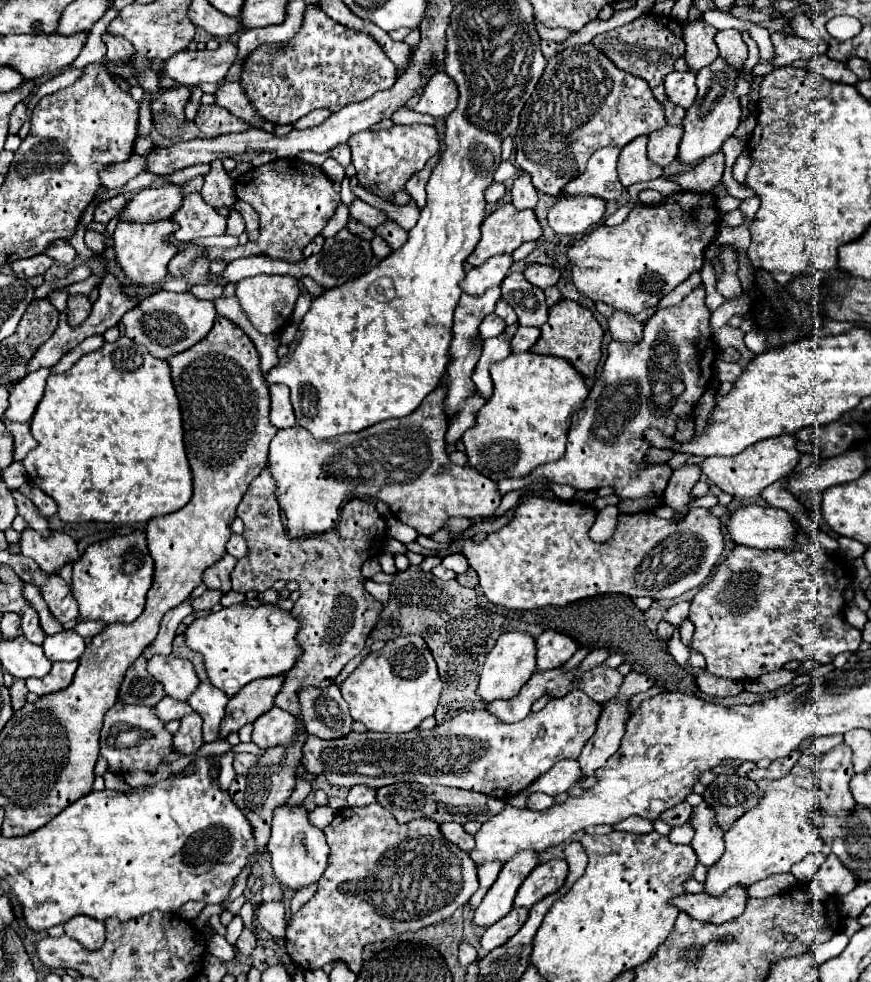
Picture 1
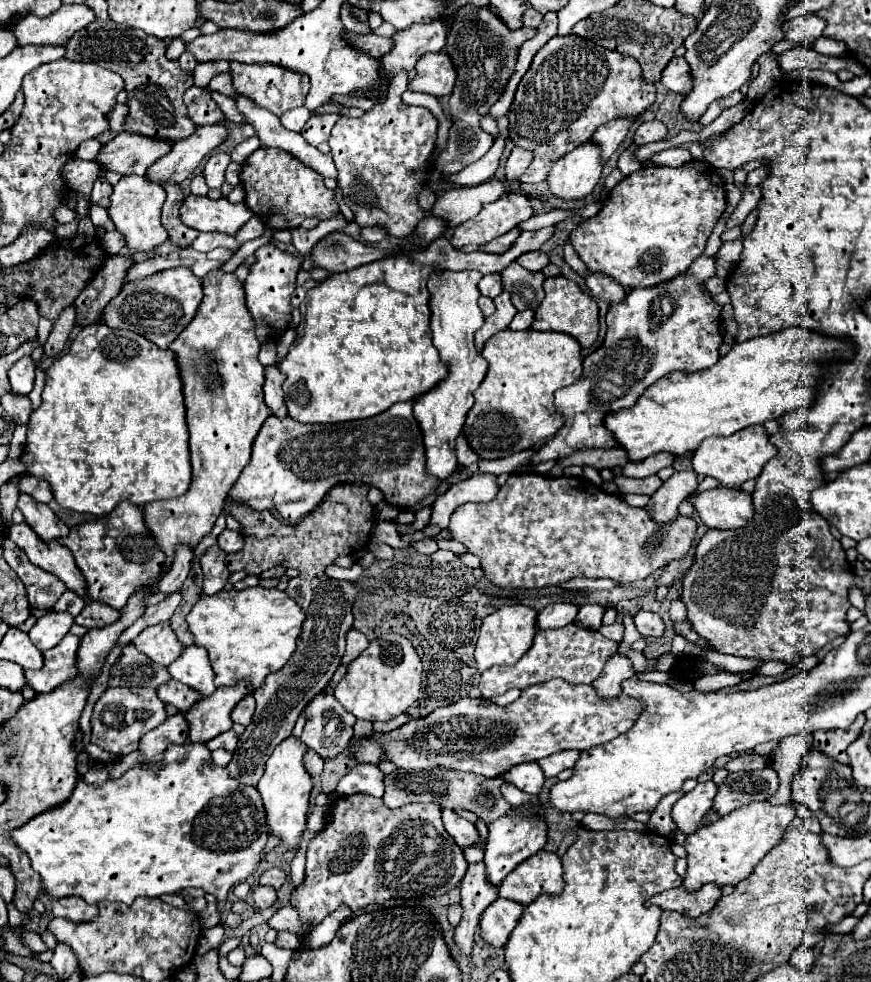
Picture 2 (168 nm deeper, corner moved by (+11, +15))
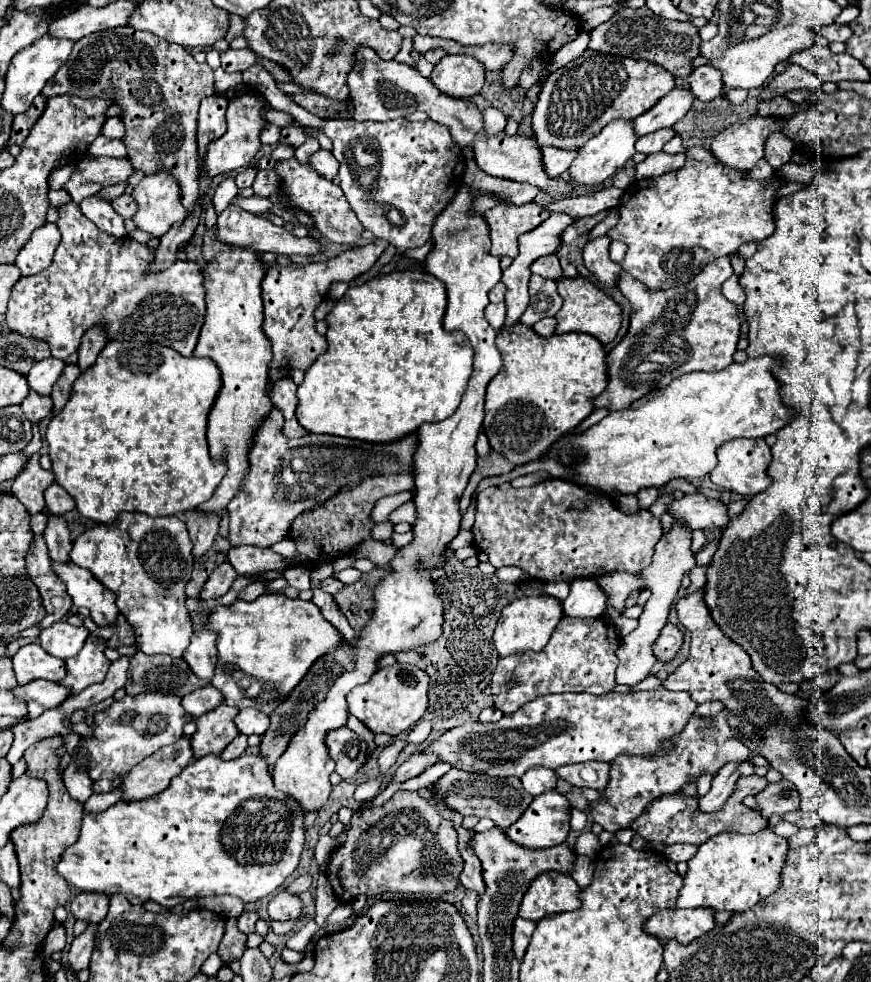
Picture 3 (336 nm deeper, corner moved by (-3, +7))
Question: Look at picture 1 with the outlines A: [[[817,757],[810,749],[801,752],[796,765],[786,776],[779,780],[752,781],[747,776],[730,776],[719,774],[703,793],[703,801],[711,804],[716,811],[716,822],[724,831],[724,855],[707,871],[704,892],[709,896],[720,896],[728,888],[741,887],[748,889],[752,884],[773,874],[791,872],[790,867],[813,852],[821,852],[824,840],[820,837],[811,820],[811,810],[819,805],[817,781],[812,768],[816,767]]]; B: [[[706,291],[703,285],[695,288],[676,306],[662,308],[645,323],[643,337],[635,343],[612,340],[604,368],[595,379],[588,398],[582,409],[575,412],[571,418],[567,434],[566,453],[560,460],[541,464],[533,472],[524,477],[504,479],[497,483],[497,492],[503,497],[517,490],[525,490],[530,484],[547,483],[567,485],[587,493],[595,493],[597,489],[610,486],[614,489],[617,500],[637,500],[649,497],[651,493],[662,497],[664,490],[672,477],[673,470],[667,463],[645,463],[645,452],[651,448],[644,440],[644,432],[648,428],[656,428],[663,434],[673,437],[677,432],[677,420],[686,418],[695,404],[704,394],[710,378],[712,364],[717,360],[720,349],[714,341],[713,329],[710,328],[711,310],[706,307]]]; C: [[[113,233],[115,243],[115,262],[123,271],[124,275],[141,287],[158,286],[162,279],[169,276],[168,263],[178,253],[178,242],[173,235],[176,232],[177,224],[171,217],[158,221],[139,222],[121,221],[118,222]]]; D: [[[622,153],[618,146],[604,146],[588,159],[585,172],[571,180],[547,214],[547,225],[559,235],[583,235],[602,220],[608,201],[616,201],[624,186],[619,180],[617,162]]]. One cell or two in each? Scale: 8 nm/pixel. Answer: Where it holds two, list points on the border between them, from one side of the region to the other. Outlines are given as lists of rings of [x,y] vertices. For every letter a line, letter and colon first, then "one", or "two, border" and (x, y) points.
A: two, border (756, 781), (755, 783), (762, 792), (758, 803), (752, 809), (746, 811), (724, 833)
B: one
C: one
D: two, border (562, 194), (597, 195), (607, 201)

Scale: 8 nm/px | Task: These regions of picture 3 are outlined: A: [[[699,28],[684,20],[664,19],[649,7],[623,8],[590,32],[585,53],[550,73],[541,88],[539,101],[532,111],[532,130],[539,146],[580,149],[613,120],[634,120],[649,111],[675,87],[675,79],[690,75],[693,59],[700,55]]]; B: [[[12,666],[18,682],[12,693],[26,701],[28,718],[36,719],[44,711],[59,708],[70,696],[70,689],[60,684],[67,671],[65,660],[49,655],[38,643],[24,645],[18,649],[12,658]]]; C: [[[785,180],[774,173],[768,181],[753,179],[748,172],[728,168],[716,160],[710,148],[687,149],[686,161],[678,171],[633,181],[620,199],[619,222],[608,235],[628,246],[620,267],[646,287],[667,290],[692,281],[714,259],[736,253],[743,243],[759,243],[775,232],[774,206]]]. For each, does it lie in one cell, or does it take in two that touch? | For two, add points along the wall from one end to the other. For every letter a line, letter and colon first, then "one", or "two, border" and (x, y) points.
A: two, border (587, 48), (654, 62), (664, 67), (675, 78)
B: two, border (59, 682), (38, 678), (18, 686)
C: one

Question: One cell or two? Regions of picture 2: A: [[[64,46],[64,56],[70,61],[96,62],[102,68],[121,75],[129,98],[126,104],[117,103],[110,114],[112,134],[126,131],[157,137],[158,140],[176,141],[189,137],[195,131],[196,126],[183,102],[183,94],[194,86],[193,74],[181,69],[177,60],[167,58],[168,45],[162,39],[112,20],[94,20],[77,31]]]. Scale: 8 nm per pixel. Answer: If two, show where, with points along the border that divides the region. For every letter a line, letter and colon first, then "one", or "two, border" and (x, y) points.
A: two, border (126, 104), (128, 107), (128, 113), (124, 121), (124, 128), (126, 130)

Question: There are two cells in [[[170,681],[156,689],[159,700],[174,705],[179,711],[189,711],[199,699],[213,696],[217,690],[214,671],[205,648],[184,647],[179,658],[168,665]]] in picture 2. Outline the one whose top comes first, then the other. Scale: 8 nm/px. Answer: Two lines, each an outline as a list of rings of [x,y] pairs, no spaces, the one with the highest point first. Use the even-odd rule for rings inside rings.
[[[198,645],[184,647],[179,658],[168,665],[171,679],[194,689],[199,699],[213,696],[217,690],[214,682],[214,671],[205,648]]]
[[[170,679],[167,683],[156,689],[159,700],[164,704],[174,705],[179,711],[189,711],[198,703],[198,693],[185,685]]]

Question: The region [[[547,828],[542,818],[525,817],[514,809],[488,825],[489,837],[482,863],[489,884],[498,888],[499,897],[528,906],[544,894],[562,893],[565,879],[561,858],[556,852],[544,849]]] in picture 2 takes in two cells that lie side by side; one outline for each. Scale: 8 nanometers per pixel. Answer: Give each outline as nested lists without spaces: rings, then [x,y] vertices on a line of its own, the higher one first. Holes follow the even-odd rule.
[[[511,809],[508,814],[503,815],[494,823],[488,825],[489,837],[487,844],[484,846],[484,858],[482,863],[485,864],[485,874],[489,884],[499,888],[501,882],[517,865],[528,860],[535,853],[544,849],[547,841],[547,825],[542,818],[529,818],[522,816],[518,810]]]
[[[540,849],[517,865],[501,882],[499,897],[528,906],[544,894],[557,896],[565,885],[562,861],[554,851]]]

